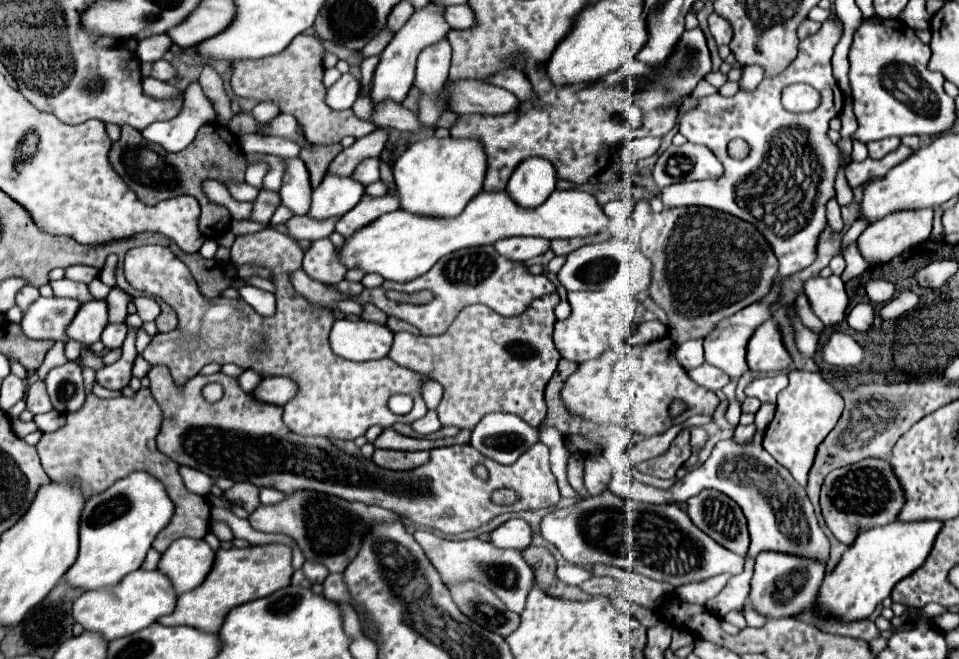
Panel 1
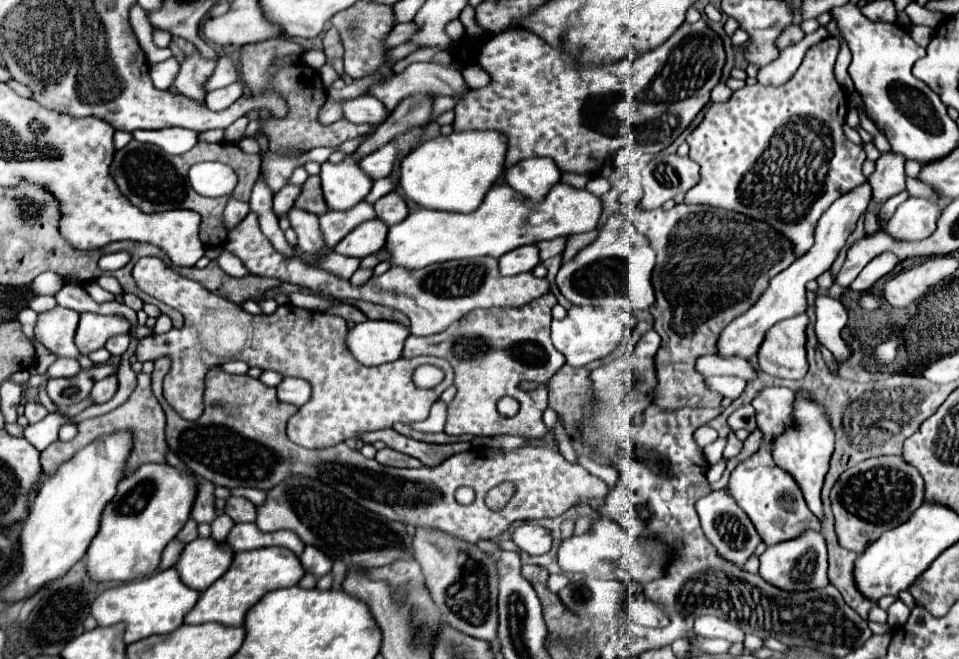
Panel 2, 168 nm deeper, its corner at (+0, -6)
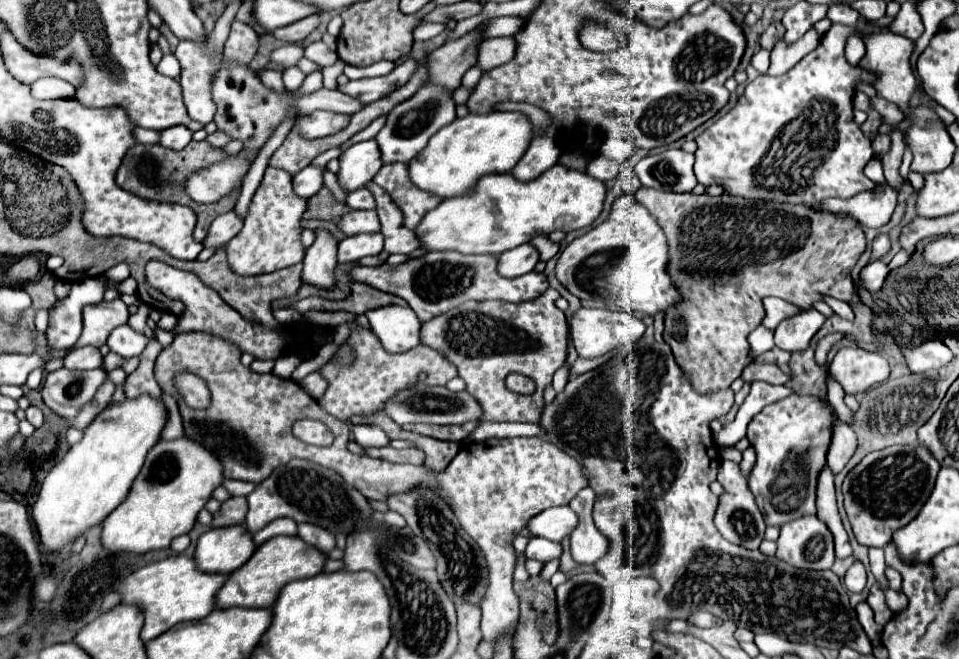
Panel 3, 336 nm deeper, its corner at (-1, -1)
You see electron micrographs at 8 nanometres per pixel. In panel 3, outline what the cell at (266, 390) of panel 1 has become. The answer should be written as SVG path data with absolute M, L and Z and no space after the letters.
M320 371L310 373L306 379L300 381L300 385L314 399L320 399L324 395L324 389L328 389L328 381L324 381L324 375Z

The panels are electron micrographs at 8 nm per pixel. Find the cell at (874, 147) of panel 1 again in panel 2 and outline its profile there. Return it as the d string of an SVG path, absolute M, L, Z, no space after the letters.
M893 150L883 152L875 162L875 172L869 176L875 202L885 202L905 190L905 158Z

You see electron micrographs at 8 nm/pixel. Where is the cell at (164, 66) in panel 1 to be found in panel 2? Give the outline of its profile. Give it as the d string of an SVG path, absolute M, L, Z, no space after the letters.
M199 52L193 56L187 56L187 60L181 64L181 70L173 82L173 88L189 98L203 102L205 100L203 84L213 70L215 70L215 62L205 60Z

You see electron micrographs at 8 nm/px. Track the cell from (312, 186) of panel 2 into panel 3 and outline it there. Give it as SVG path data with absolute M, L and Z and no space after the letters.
M322 187L314 197L308 199L308 209L304 213L304 219L322 219L322 221L332 221L336 223L342 215L350 213L352 209L348 209L348 205L338 203L332 193Z

